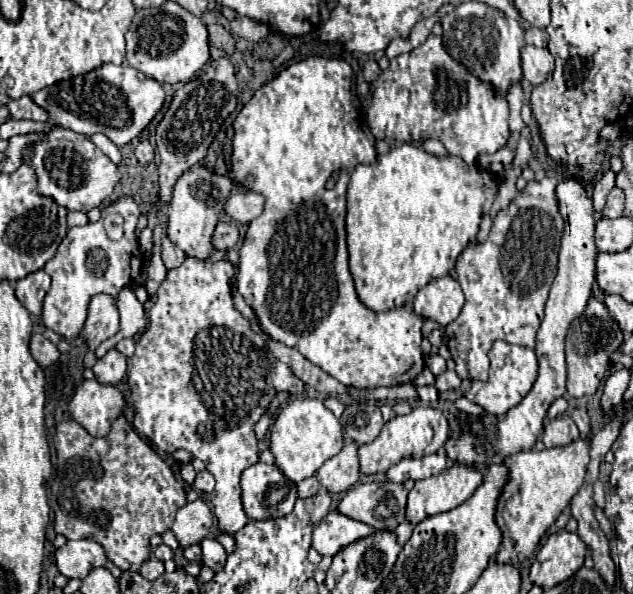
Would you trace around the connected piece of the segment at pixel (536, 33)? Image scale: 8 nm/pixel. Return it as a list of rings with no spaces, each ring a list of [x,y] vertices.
[[[527,28],[525,30],[525,42],[527,44],[533,44],[533,46],[547,46],[547,40],[549,40],[549,36],[547,36],[547,32],[545,30],[541,30],[541,28]]]

